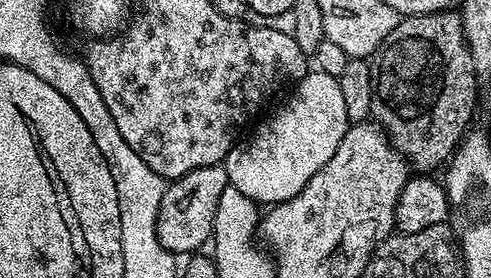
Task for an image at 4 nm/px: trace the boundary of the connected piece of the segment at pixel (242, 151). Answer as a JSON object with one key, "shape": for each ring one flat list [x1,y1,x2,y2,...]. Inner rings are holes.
{"shape":[[316,69,310,70,289,93,289,100,274,115,267,116,254,129,253,136,246,143,234,143,223,164,229,178,229,186,239,189,239,193,251,197,258,205,286,203,288,199,295,197,295,193,299,193,303,185,307,185,307,181,311,181,311,177,315,177,315,173,319,173,319,169,323,169,323,165,331,161,335,149,339,149,339,141,343,141,351,126,338,76,328,75]]}

